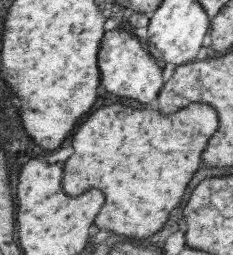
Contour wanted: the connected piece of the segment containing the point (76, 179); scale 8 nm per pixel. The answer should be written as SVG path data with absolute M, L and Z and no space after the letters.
M191 103L171 115L161 115L153 109L131 109L124 104L110 104L105 108L93 111L89 117L77 127L71 137L73 155L63 163L61 189L65 195L75 197L87 189L99 189L105 197L101 211L95 217L97 229L107 229L115 235L123 235L129 239L141 239L157 233L169 211L181 201L183 191L197 171L201 163L201 151L207 145L207 139L217 129L217 115L209 105Z

